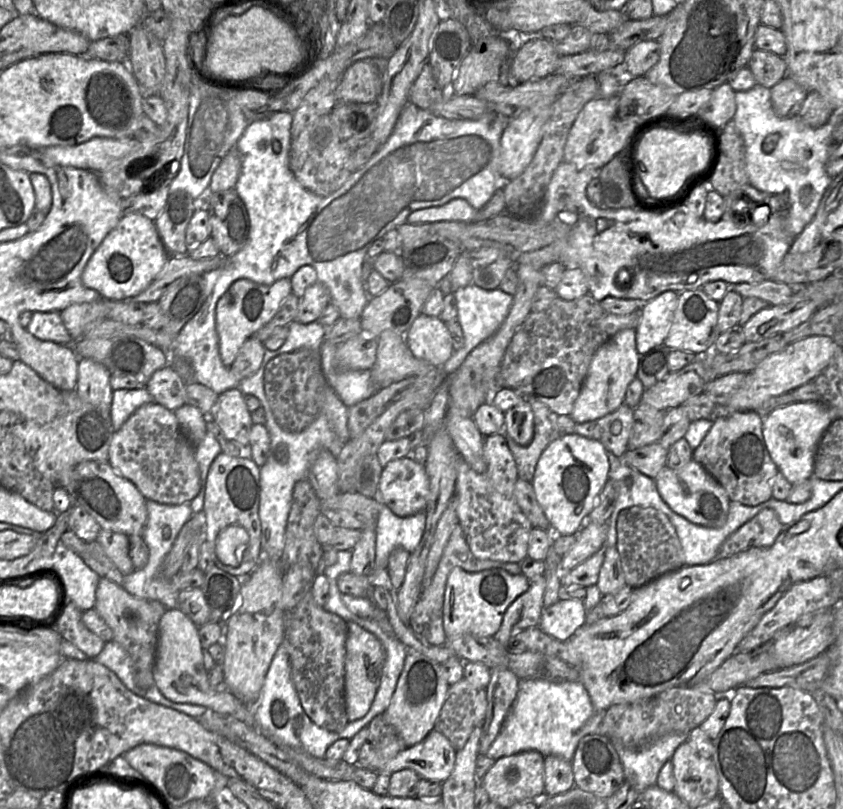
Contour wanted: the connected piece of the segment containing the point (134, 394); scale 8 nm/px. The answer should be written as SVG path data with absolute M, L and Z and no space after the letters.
M145 387L113 391L110 416L115 431L141 406L154 403L151 394Z

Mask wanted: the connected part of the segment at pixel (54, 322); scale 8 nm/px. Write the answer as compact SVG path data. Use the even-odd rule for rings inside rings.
M34 311L27 331L37 339L69 345L74 341L63 324L59 312Z

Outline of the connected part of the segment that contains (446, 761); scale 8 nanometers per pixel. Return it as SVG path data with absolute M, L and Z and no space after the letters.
M433 729L421 742L400 752L376 773L412 769L421 778L443 783L454 769L456 753L448 738Z

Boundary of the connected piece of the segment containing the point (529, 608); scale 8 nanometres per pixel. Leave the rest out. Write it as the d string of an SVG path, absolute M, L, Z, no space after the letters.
M543 574L530 581L528 590L508 606L499 630L493 635L495 640L505 648L511 637L525 629L539 625L544 610L543 595L546 579Z

